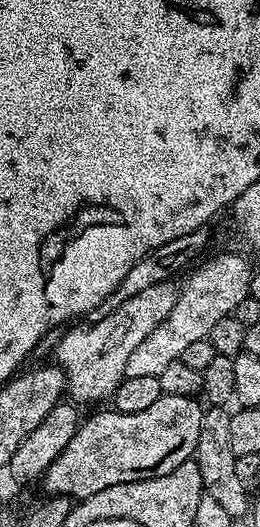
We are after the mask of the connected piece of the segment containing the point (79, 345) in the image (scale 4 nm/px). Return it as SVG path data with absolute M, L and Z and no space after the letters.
M172 281L154 283L154 287L138 295L130 295L126 303L97 316L93 325L80 325L69 333L61 332L60 341L58 337L54 345L54 361L64 373L67 396L76 403L111 398L124 381L130 354L137 349L138 343L142 343L142 339L146 339L146 335L154 331L154 327L158 327L158 323L162 323L162 319L166 319L166 315L170 315L177 292L177 286Z

